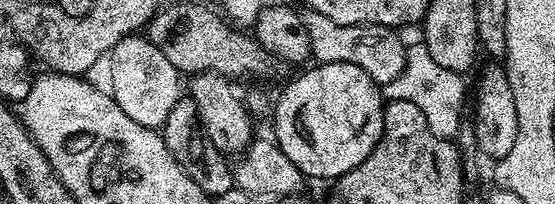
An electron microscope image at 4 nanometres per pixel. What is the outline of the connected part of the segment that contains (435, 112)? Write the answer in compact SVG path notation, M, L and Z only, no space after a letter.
M410 43L407 47L405 70L393 80L380 87L384 101L407 101L420 107L425 115L426 124L437 137L454 139L458 133L463 117L460 116L465 98L464 77L455 71L445 70L434 62L426 43Z

